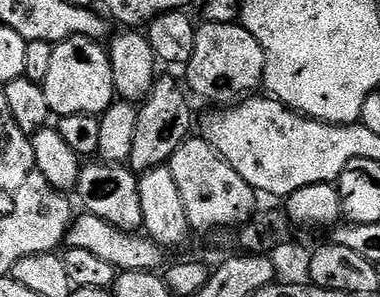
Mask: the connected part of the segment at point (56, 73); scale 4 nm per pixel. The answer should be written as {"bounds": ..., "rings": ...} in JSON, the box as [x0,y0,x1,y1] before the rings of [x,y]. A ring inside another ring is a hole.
{"bounds":[41,35,116,117],"rings":[[[74,35],[62,43],[54,44],[48,77],[41,84],[44,89],[44,97],[48,97],[51,112],[58,117],[63,115],[101,116],[102,112],[106,111],[116,101],[114,82],[112,81],[112,65],[107,48],[101,42],[85,39],[82,35]]]}

